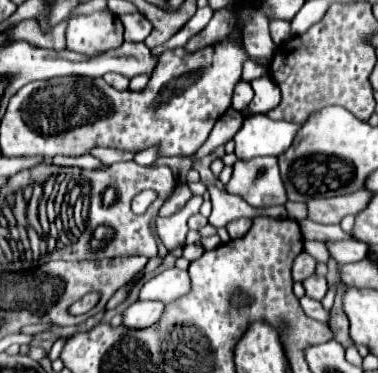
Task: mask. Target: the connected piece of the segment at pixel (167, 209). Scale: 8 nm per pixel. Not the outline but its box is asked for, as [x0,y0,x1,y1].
[159,184,193,216]

